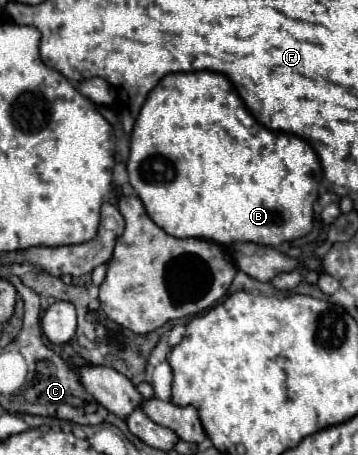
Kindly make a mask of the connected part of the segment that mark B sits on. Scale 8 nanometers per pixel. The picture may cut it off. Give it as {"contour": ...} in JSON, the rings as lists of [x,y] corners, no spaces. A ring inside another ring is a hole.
{"contour":[[[216,72],[168,74],[150,90],[150,94],[148,94],[148,98],[146,98],[142,110],[140,110],[140,116],[136,118],[134,130],[132,130],[130,156],[128,156],[126,170],[128,170],[128,176],[130,176],[130,186],[136,190],[136,194],[144,202],[150,218],[162,230],[170,232],[170,236],[204,238],[204,240],[218,242],[222,246],[228,246],[228,244],[234,244],[234,242],[254,242],[254,244],[276,248],[282,242],[290,242],[290,240],[306,236],[312,230],[312,218],[314,218],[312,206],[318,200],[318,184],[322,180],[322,166],[320,166],[320,160],[318,160],[316,152],[310,148],[310,144],[306,144],[302,138],[298,138],[294,134],[284,134],[284,132],[276,134],[272,130],[264,128],[246,110],[244,102],[240,100],[240,96],[238,96],[236,88],[230,84],[230,80],[222,74],[216,74]]]}

